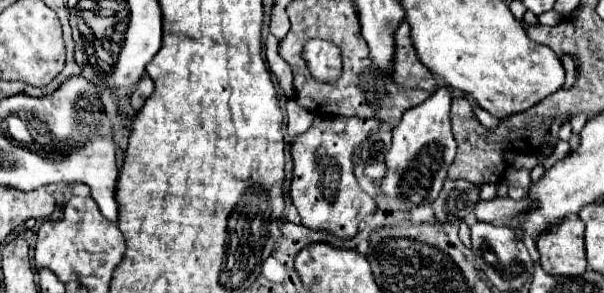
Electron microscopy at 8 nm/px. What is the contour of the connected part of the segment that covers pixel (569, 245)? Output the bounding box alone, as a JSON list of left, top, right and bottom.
[535,217,585,277]

